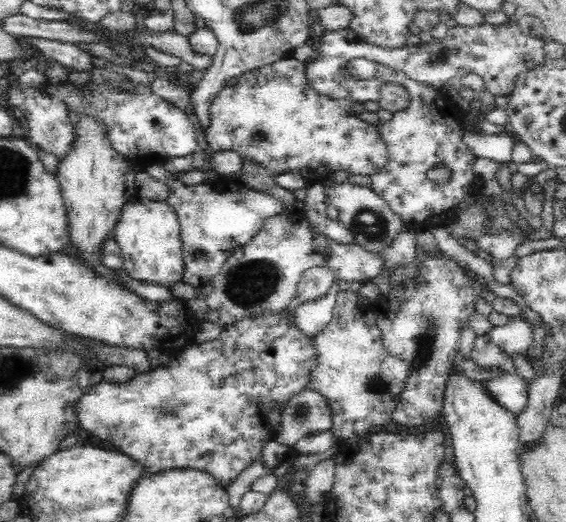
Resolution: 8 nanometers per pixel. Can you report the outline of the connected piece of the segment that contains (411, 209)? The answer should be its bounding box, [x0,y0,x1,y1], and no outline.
[345,58,476,232]

